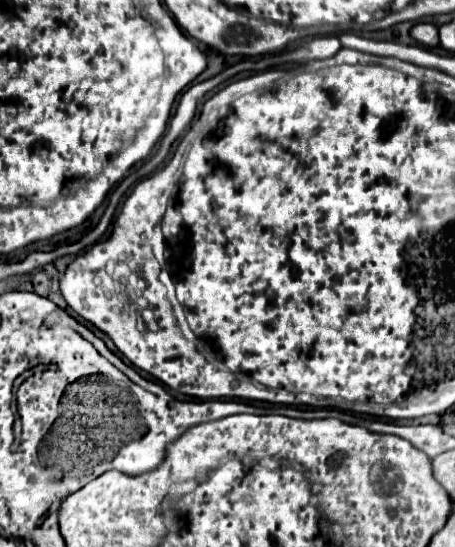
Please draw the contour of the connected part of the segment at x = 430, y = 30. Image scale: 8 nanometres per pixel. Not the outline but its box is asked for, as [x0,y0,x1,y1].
[411,24,439,48]

